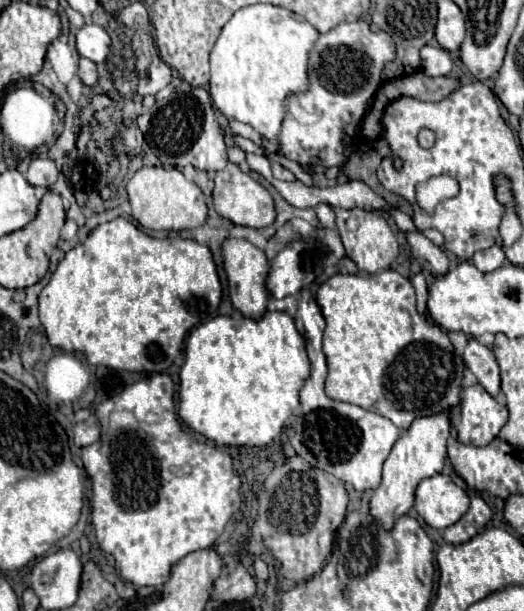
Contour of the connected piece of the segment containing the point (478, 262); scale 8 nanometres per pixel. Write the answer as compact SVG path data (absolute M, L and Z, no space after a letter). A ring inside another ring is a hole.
M491 246L487 250L475 252L473 256L473 264L481 270L481 272L493 272L497 268L501 268L505 264L505 254L501 246Z

